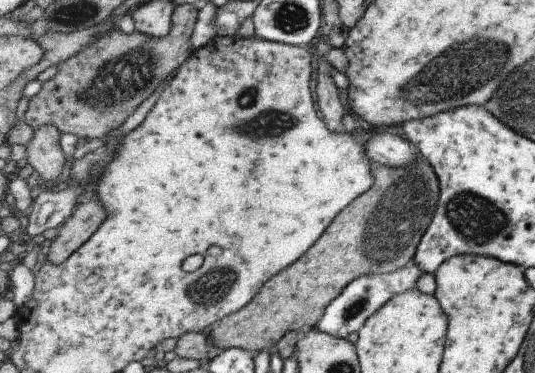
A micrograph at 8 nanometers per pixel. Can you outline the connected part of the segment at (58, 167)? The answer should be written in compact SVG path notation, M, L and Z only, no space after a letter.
M55 125L33 130L33 137L23 145L27 163L44 181L55 182L63 174L67 158L61 148L61 134Z

